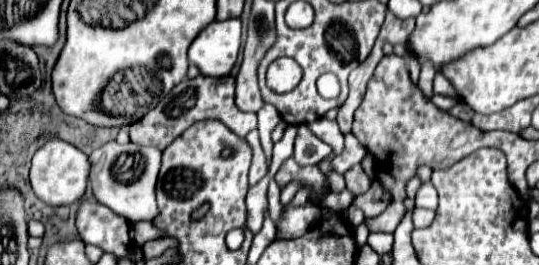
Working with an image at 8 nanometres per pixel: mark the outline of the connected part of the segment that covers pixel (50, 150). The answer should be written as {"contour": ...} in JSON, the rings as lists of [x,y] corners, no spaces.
{"contour":[[[48,140],[42,148],[38,148],[38,152],[32,158],[30,182],[32,182],[34,194],[44,204],[52,208],[60,208],[60,206],[70,206],[84,196],[88,174],[90,174],[90,160],[82,150],[78,150],[76,146],[64,140]]]}

